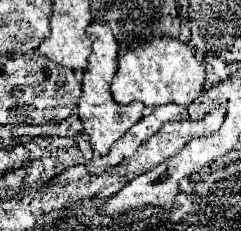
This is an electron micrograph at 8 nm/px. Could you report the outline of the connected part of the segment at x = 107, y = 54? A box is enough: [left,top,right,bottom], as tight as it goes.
[78,22,144,156]

